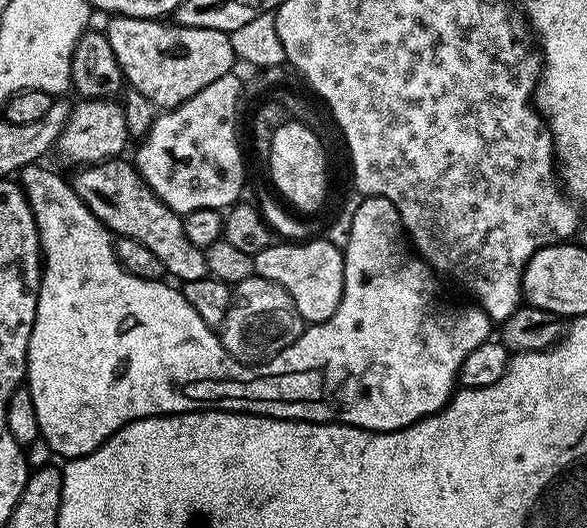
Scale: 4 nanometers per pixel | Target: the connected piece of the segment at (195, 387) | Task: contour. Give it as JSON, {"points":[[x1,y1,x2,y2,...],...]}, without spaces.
{"points":[[37,164,28,166,25,170,19,171,18,181,20,189,23,190,26,200,32,209,32,215,36,221,36,227,40,233,40,248,42,251,42,277,40,279,40,295,38,296,38,304,36,305,36,319,32,325,32,335,30,336,30,344,28,345,28,369,26,371,26,388,30,392,30,396,34,400,34,412,38,412,38,428,40,429,40,437,43,445,48,445,50,449,56,454,61,454,61,459,67,460,70,458,81,458,83,454,89,454,97,450,104,441,110,436,114,436,116,432,122,429,128,422,136,422,139,418,159,418,162,414,191,414,193,410,234,410,237,414,263,414,266,418,291,418,293,422,330,422,339,424,341,426,357,426,363,430,405,430,408,426,413,426,415,422,421,422,422,419,428,418,431,414,436,414,443,410,451,400,454,391,458,386,458,379,460,376,460,369,466,360,466,356,470,356,470,352,474,352,478,348,478,344,489,341,493,337,492,329,494,323,488,317,486,311,480,309,475,304,464,306,461,310,455,310,452,306,443,306,438,299,432,298,432,277,434,271,423,257,417,256,410,249,409,239,404,232,404,225,400,223,398,216,398,208,394,208,394,204,385,198,374,198,371,196,365,197,361,207,354,212,353,228,350,232,350,242,343,248,344,256,344,287,342,288,342,300,338,304,338,308,334,312,334,316,330,316,330,320,325,322,317,322,309,325,298,340,294,340,294,344,290,344,290,348,286,348,282,352,278,352,278,356,274,356,269,362,262,362,259,364,245,364,237,360,234,356,230,356,226,352,224,345,220,343,220,335,213,327,206,324,206,320,202,320,202,316,198,316,198,312,194,312,194,308,190,308,190,300,186,300,186,296,179,289,176,290,172,286,167,286,167,281,161,280,158,282,151,282,150,280,142,280,138,276,134,276,130,272,126,272,120,267,120,261,116,258,116,248,114,245,113,235,110,233,108,227,104,226,96,217,94,212,90,212,88,205,83,202,80,197,74,192,71,181,67,177,63,178,60,174,55,174,52,170,47,170,44,164]]}

